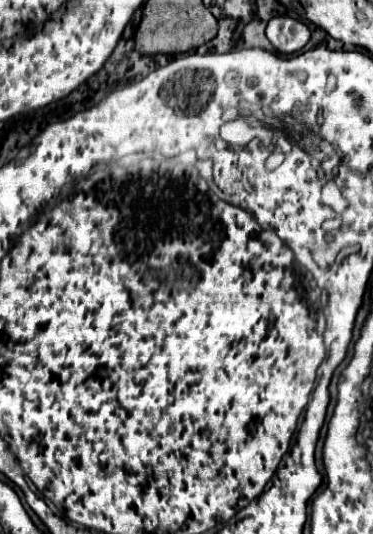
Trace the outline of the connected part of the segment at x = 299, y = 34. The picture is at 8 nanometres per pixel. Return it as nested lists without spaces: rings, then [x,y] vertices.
[[[273,17],[267,25],[267,39],[285,55],[299,53],[311,39],[311,31],[305,23],[291,17]]]

